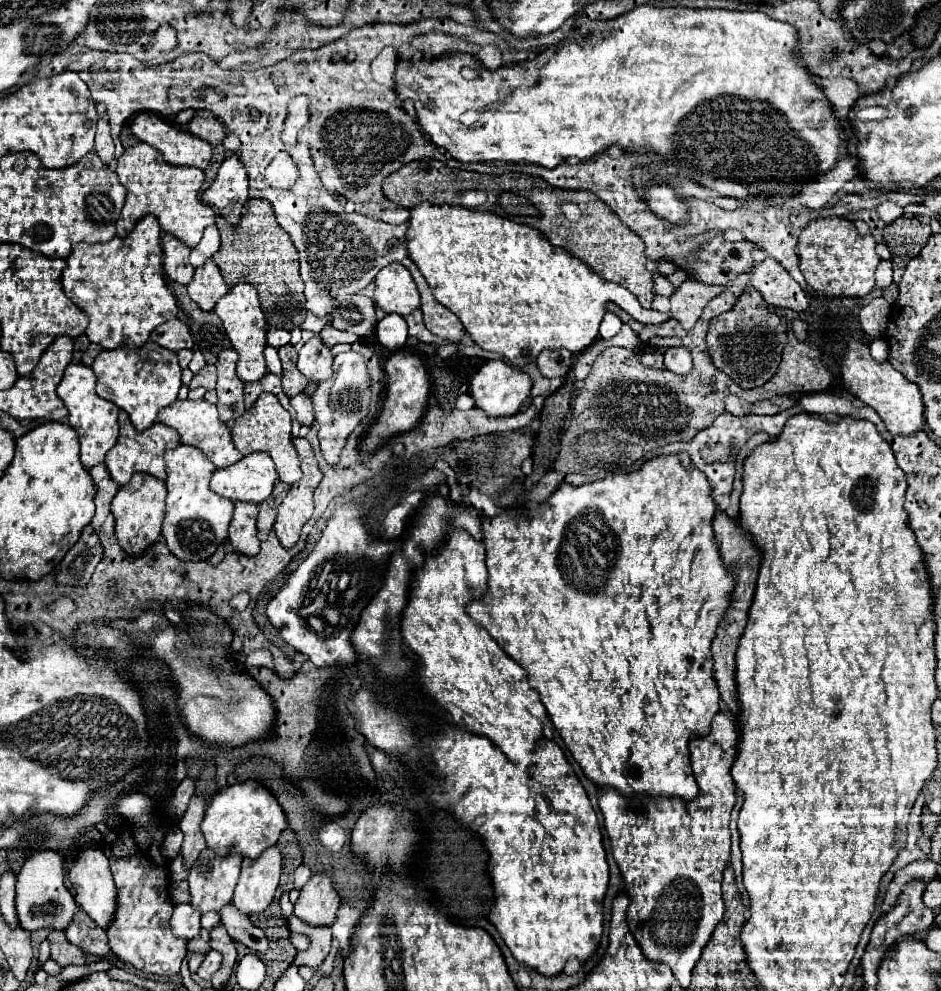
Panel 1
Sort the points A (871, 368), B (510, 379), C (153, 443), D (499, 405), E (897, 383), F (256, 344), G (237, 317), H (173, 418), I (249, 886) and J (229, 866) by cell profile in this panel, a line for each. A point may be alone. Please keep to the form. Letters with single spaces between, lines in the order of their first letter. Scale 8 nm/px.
A E
B D
C
F G
H
I
J

